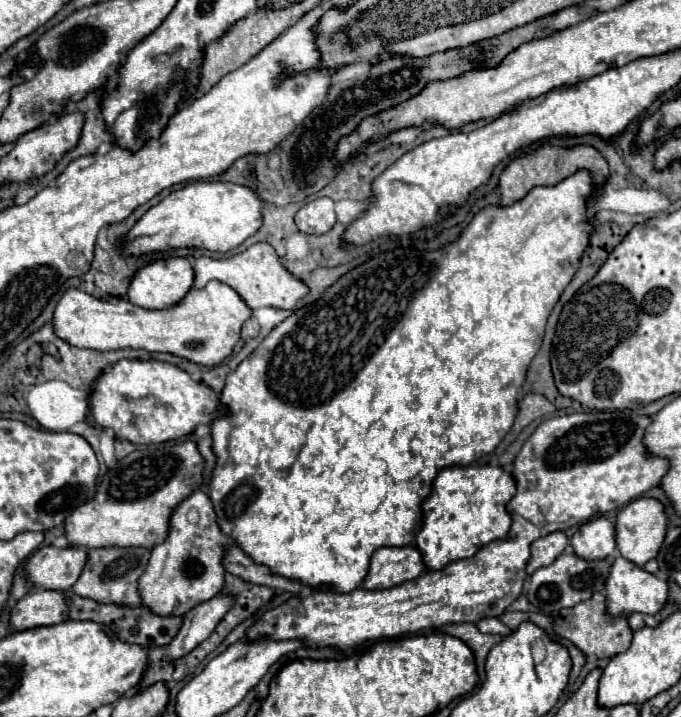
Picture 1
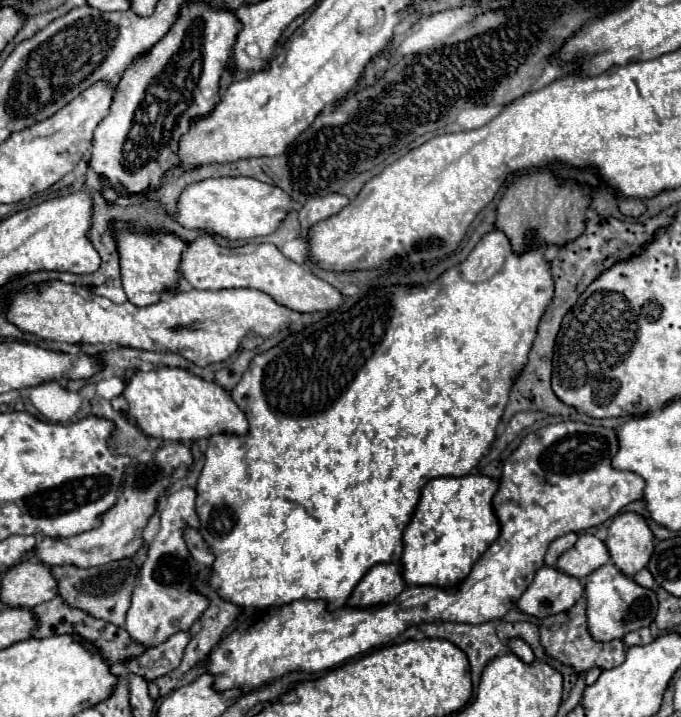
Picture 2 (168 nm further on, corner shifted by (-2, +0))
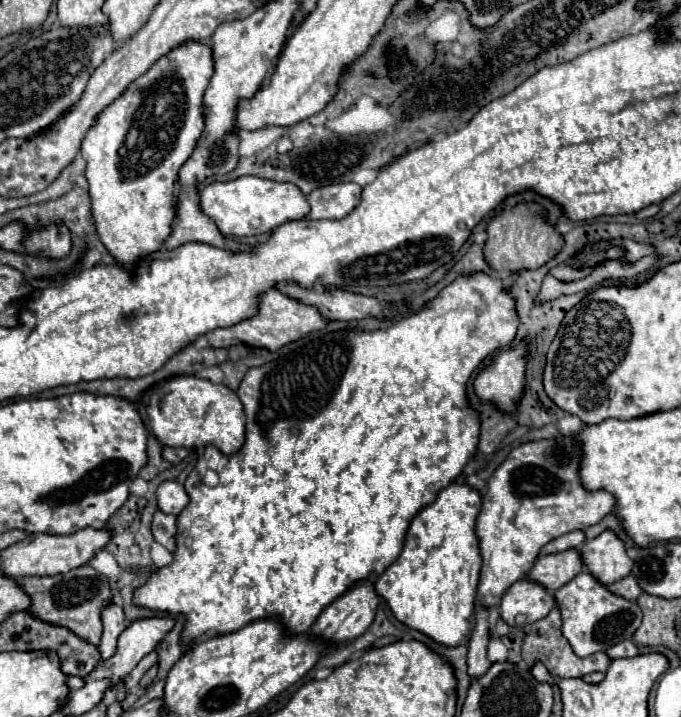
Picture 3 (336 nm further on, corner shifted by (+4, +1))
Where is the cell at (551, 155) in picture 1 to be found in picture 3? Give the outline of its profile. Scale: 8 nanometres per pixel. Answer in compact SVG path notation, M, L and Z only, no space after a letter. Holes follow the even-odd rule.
M518 204L514 210L504 210L502 214L490 220L486 232L488 240L484 246L484 258L492 266L492 270L498 272L522 272L540 268L548 260L552 260L564 246L564 238L552 226L546 224L542 206L538 204Z

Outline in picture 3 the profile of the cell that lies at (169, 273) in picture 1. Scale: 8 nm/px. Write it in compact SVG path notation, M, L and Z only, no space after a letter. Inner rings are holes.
M194 42L182 44L182 48L174 48L170 56L162 56L162 60L158 60L150 72L134 80L118 100L104 108L96 118L96 124L86 132L82 140L82 156L88 162L86 178L90 184L96 230L108 252L116 260L122 260L122 264L130 264L134 256L156 252L162 248L166 236L170 236L170 224L176 216L176 198L172 188L178 170L190 158L196 140L202 134L202 96L212 72L214 64L210 64L210 46Z

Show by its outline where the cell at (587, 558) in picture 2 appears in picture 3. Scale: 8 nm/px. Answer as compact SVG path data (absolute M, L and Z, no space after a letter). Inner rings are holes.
M566 550L550 556L538 556L526 578L542 584L548 592L556 592L562 584L570 582L578 572L582 572L582 568L578 550Z

